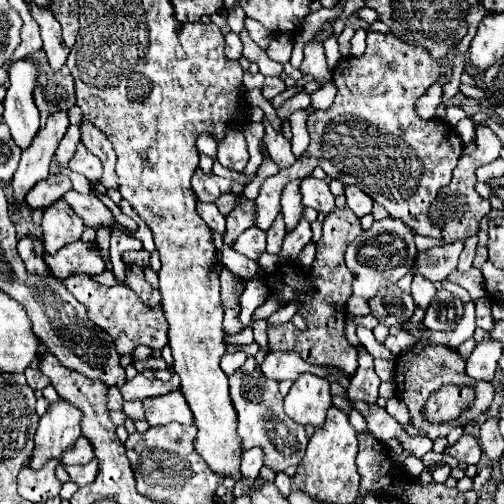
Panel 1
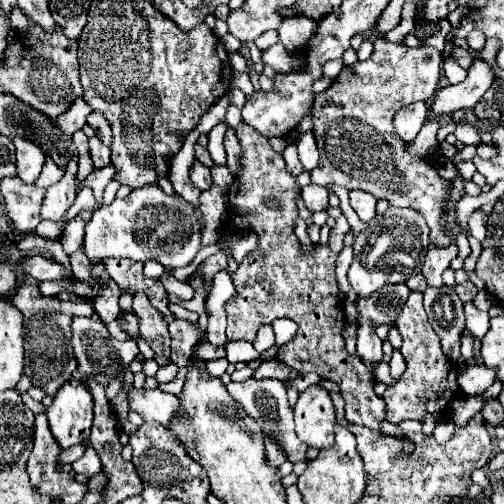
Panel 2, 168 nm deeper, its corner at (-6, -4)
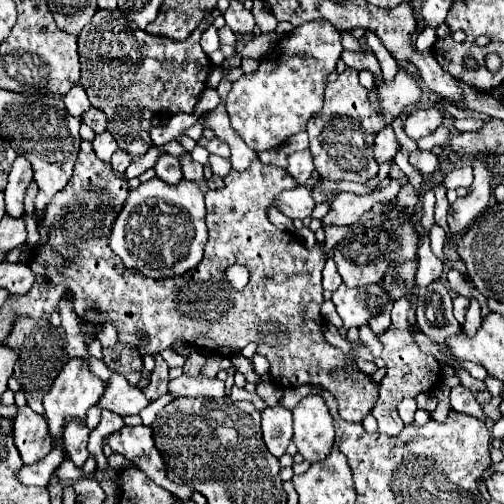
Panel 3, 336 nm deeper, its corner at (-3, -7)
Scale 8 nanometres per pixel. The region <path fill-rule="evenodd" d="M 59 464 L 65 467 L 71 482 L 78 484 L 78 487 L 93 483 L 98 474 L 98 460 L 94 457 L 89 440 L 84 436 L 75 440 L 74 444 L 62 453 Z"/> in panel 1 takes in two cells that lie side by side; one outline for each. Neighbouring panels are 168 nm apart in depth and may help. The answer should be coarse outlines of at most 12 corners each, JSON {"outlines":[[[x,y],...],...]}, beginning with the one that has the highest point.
{"outlines":[[[81,436],[62,453],[59,464],[86,465],[94,452]],[[98,460],[86,465],[65,467],[71,482],[78,487],[93,483],[98,474]]]}

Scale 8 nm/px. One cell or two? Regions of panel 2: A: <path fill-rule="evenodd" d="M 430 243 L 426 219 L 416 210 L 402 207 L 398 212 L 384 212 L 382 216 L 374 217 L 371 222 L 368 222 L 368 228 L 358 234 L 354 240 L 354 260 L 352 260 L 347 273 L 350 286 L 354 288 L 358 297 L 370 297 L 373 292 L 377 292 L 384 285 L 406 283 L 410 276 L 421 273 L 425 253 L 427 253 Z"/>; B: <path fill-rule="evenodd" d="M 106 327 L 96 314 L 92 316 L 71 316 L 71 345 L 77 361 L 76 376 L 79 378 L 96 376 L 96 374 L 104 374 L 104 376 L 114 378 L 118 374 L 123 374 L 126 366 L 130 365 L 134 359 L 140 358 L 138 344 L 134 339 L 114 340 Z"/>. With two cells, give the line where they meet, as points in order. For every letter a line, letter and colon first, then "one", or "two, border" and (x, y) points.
A: one
B: one

